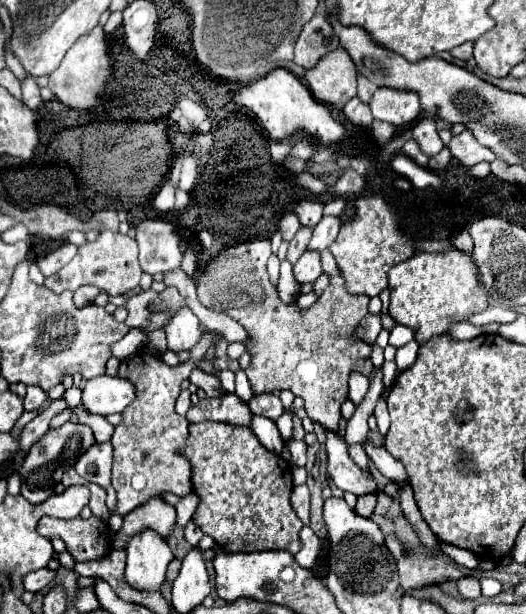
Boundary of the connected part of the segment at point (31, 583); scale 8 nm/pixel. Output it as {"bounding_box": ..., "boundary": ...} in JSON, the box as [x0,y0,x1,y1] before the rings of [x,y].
{"bounding_box":[23,568,55,592],"boundary":[[[39,568],[39,570],[35,570],[35,572],[25,574],[25,578],[23,578],[23,588],[29,590],[29,592],[39,592],[39,590],[45,588],[53,578],[55,578],[55,572],[53,572],[53,570],[49,570],[49,568]]]}

